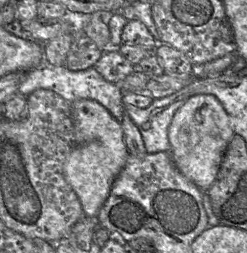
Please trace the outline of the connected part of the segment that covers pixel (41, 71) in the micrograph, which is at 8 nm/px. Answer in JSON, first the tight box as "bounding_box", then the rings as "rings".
{"bounding_box":[18,63,124,122],"rings":[[[43,63],[38,68],[25,72],[18,92],[27,97],[37,89],[52,90],[69,103],[81,99],[95,100],[103,105],[119,122],[121,122],[124,114],[123,92],[116,84],[106,81],[94,67],[80,71],[71,71],[66,66],[53,66]]]}

